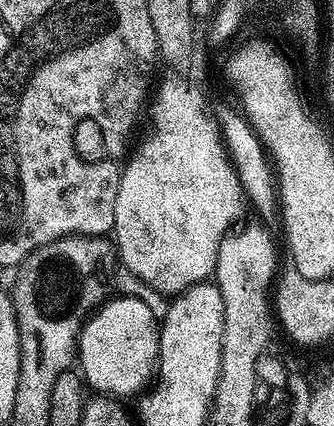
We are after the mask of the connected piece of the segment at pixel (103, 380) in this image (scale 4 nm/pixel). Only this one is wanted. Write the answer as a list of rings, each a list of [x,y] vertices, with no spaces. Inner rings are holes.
[[[125,294],[116,298],[120,299],[109,298],[96,308],[80,331],[78,344],[78,367],[80,363],[82,378],[91,390],[93,387],[96,393],[104,397],[125,397],[124,395],[130,394],[131,391],[143,392],[149,386],[147,383],[153,382],[160,361],[160,323],[154,317],[154,313],[150,313],[148,306],[133,295]]]

